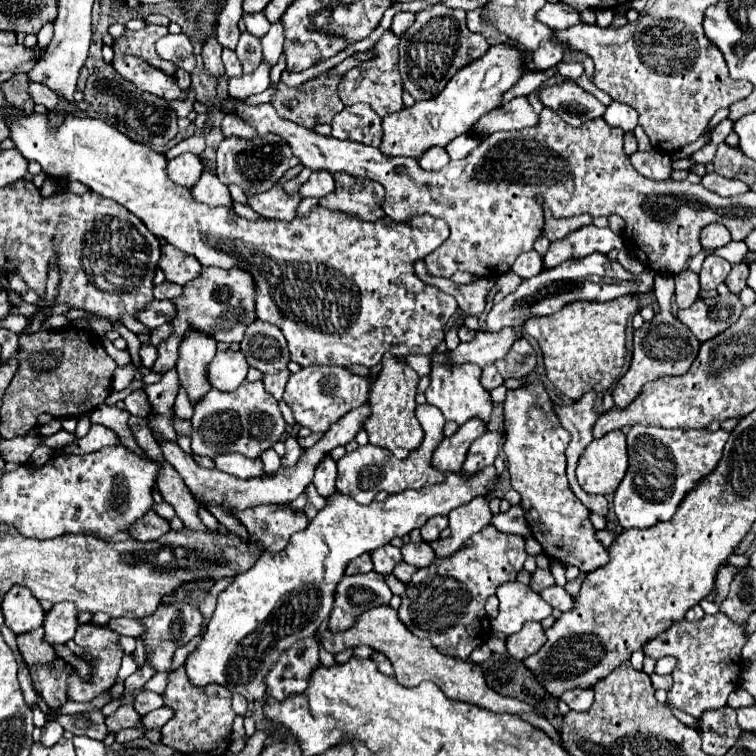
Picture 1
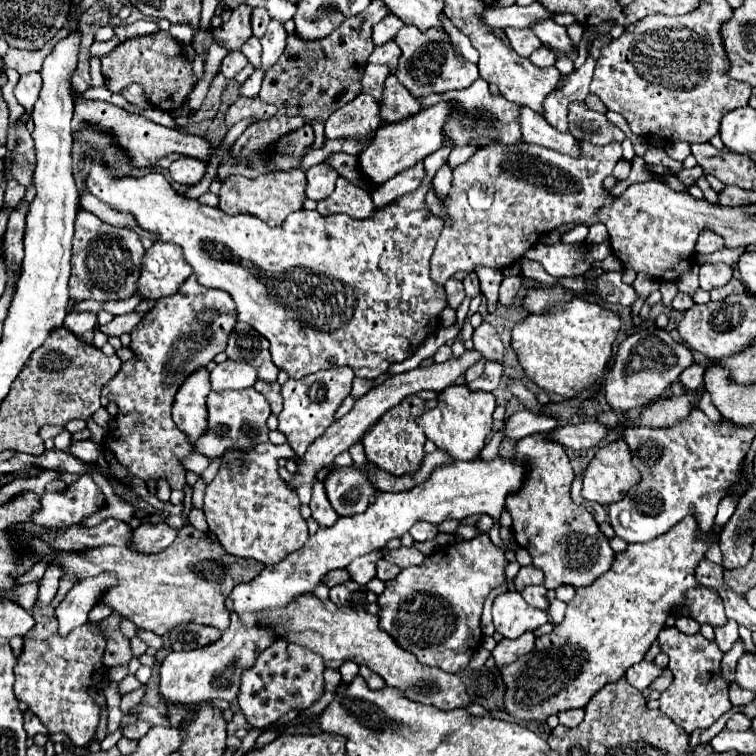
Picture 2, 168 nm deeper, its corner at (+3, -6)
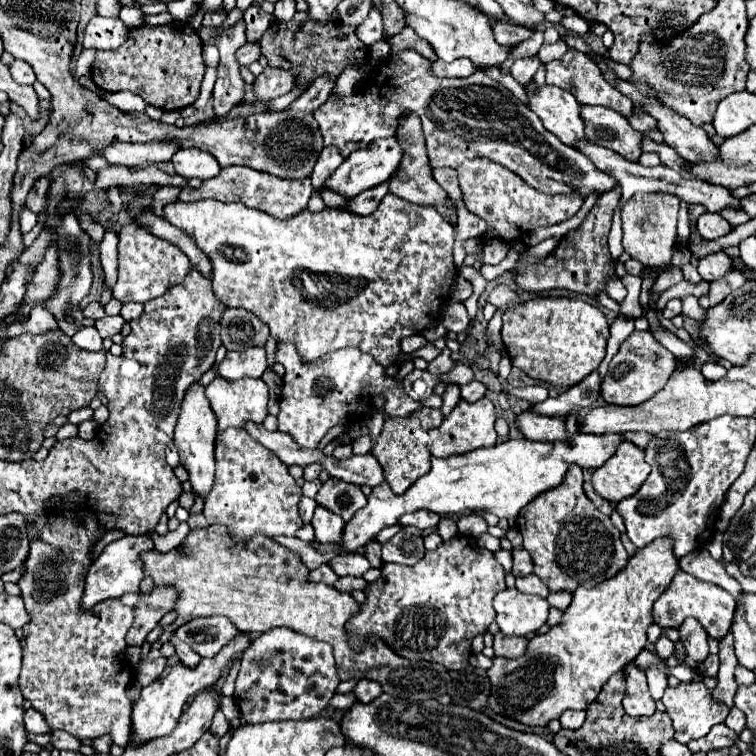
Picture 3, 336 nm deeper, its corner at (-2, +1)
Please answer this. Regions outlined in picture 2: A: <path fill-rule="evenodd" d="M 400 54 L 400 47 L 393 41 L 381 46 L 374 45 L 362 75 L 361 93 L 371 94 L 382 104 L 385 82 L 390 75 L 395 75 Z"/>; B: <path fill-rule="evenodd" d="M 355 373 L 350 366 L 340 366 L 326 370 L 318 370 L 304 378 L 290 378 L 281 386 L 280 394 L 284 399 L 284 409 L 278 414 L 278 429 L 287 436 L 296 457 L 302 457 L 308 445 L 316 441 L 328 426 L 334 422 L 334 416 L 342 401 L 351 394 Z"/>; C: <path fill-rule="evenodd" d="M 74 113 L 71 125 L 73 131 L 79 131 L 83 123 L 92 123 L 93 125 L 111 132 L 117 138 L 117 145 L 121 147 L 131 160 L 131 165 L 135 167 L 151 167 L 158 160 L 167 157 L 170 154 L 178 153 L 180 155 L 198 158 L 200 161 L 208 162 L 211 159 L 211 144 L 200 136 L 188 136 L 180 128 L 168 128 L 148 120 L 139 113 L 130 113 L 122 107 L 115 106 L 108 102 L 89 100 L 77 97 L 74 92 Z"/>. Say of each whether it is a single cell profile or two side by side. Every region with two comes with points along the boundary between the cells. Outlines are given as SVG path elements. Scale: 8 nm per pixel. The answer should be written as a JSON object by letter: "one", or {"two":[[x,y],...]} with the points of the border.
{"A":{"two":[[369,63],[389,64],[391,74]]},"B":"one","C":"one"}

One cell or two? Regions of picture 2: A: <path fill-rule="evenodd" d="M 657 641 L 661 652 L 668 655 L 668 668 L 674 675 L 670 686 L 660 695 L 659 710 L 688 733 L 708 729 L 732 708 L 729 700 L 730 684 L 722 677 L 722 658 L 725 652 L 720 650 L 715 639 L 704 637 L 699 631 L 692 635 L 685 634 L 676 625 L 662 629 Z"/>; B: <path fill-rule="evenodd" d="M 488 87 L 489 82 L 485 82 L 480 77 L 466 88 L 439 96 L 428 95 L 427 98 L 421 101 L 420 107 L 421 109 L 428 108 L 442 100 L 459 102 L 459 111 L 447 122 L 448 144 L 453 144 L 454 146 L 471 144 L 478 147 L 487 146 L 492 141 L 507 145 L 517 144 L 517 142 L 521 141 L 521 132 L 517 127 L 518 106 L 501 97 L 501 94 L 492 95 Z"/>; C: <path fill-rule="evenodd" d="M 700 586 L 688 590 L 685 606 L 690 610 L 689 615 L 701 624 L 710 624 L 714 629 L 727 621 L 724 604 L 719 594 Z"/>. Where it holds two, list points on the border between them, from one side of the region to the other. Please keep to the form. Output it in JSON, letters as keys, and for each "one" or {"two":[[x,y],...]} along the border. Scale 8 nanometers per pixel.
{"A":"one","B":"one","C":"one"}

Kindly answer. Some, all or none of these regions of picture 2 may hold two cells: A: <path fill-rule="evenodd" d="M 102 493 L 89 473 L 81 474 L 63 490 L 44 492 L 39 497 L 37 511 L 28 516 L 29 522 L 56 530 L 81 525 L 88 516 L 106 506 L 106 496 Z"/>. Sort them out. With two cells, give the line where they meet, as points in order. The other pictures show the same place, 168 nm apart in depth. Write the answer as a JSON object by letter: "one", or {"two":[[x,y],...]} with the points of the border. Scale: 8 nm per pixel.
{"A":"one"}

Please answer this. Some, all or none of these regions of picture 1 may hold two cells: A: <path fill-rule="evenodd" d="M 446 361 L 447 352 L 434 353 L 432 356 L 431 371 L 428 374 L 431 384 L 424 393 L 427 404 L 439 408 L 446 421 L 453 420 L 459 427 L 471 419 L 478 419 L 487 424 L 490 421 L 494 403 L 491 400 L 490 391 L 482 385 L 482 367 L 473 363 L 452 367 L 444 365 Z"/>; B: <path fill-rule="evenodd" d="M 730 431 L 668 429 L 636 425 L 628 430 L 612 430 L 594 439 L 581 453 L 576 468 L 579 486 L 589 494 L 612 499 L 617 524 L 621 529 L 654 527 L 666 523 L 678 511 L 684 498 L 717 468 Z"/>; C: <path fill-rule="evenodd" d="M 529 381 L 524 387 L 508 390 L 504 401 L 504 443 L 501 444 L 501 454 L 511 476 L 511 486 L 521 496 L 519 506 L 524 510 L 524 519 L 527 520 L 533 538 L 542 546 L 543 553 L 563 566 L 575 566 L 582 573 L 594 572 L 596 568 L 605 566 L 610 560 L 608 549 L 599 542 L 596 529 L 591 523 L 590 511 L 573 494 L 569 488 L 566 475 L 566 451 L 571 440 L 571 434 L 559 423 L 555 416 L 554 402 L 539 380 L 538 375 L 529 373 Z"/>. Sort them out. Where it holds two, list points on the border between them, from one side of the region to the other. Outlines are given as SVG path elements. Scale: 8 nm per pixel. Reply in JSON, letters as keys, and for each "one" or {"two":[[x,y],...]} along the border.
{"A":"one","B":{"two":[[625,430],[627,469],[610,497]]},"C":"one"}

